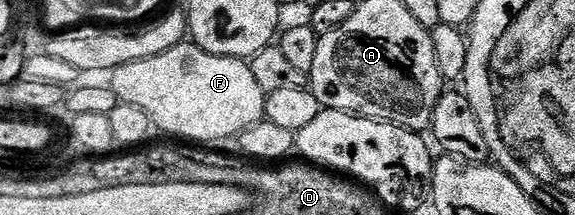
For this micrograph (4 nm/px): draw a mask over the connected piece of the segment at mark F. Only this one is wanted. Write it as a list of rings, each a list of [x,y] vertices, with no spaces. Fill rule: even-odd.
[[[183,44],[160,56],[118,66],[109,75],[108,85],[114,90],[119,103],[139,106],[157,129],[159,126],[166,134],[191,138],[194,142],[233,139],[249,126],[263,121],[266,112],[266,93],[260,84],[256,84],[256,76],[252,76],[249,61],[209,54],[193,44]]]

